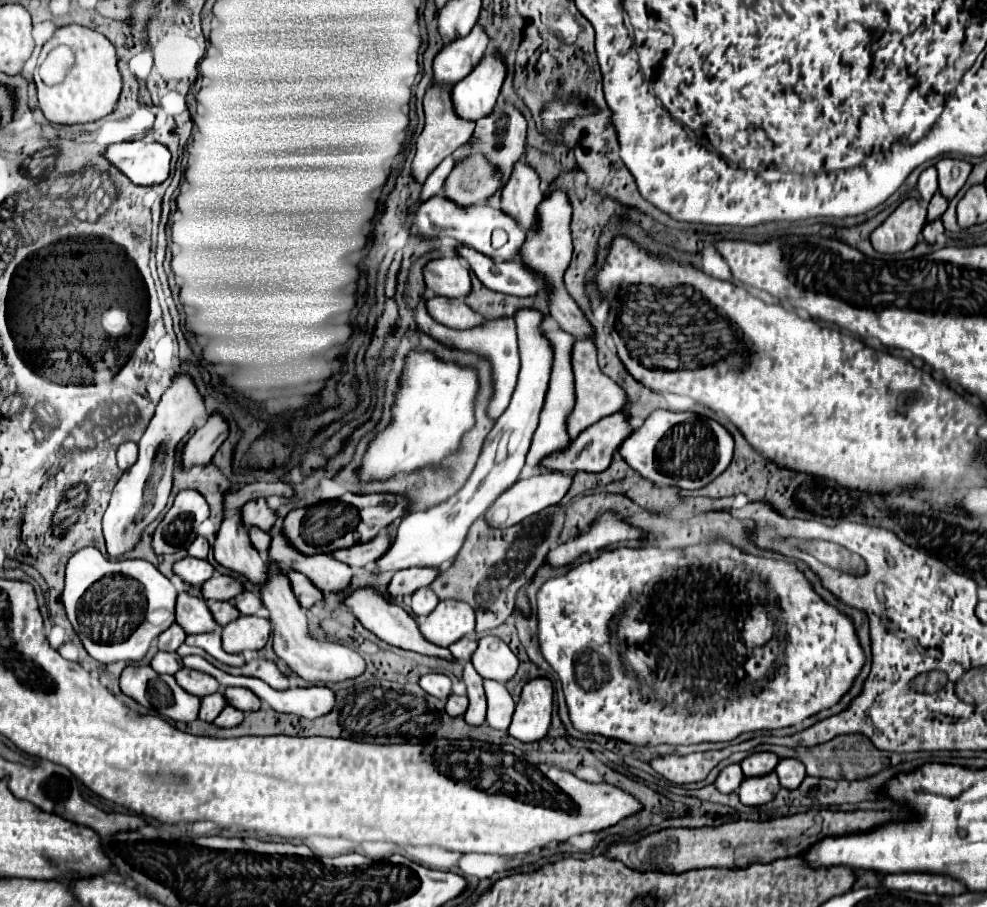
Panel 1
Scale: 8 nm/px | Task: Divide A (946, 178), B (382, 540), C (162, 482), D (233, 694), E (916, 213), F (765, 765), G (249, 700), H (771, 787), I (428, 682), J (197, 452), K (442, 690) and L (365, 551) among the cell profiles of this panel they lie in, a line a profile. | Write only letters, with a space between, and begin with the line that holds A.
A
B L
C
D G
E
F
H
I K
J

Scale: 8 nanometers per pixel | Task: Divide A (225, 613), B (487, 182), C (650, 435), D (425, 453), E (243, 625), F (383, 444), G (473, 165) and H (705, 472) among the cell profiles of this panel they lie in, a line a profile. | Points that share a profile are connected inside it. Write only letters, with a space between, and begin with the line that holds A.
A
B G
C H
D F
E

